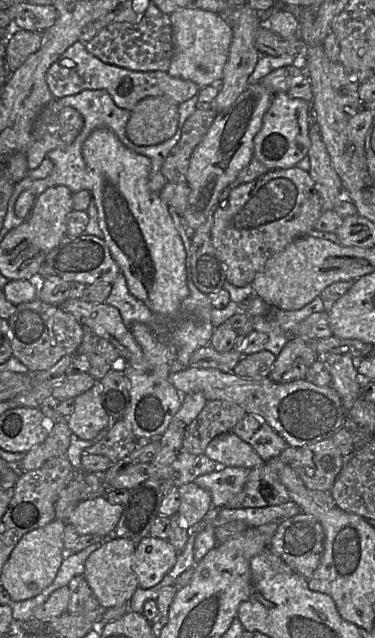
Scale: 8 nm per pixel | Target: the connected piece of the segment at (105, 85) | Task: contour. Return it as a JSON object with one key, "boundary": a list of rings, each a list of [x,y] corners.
{"boundary":[[[77,41],[48,68],[46,82],[54,99],[75,95],[84,90],[106,90],[114,103],[132,111],[143,99],[149,96],[170,98],[180,105],[198,94],[201,88],[193,81],[171,76],[168,71],[132,71],[116,65],[104,63],[86,49],[86,43]]]}

